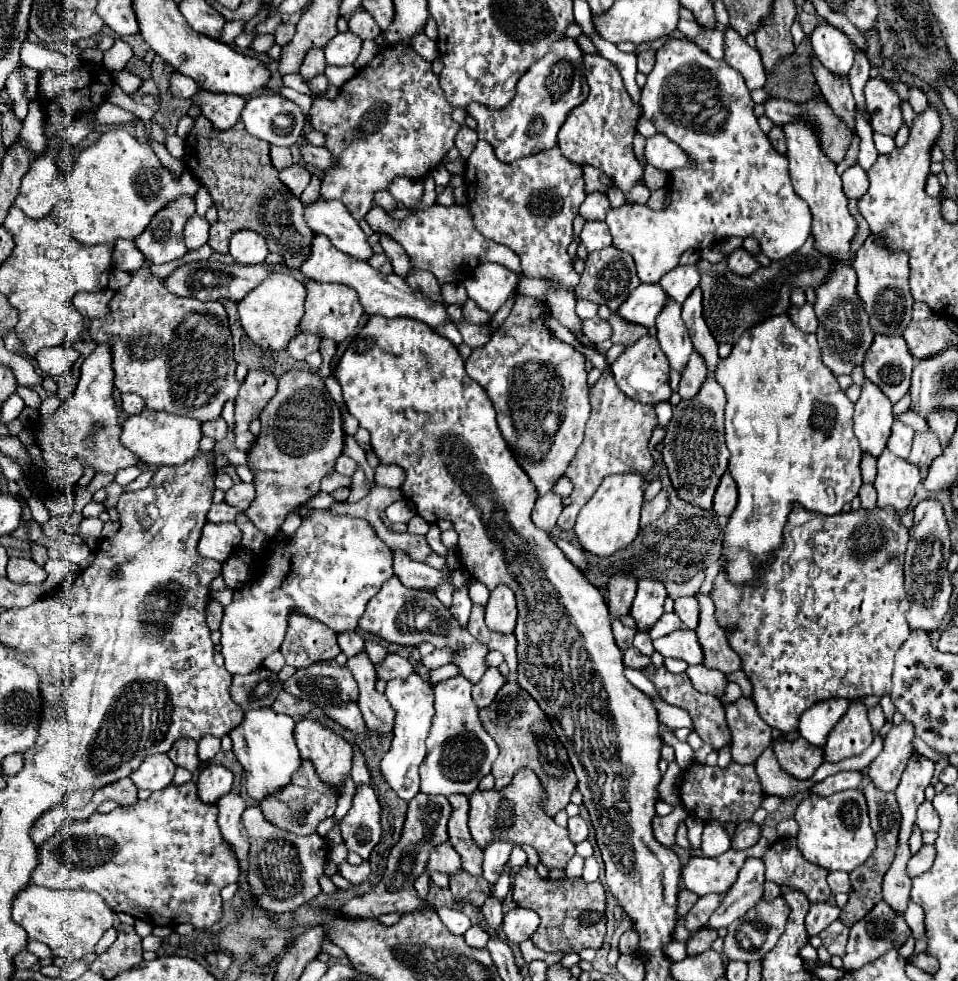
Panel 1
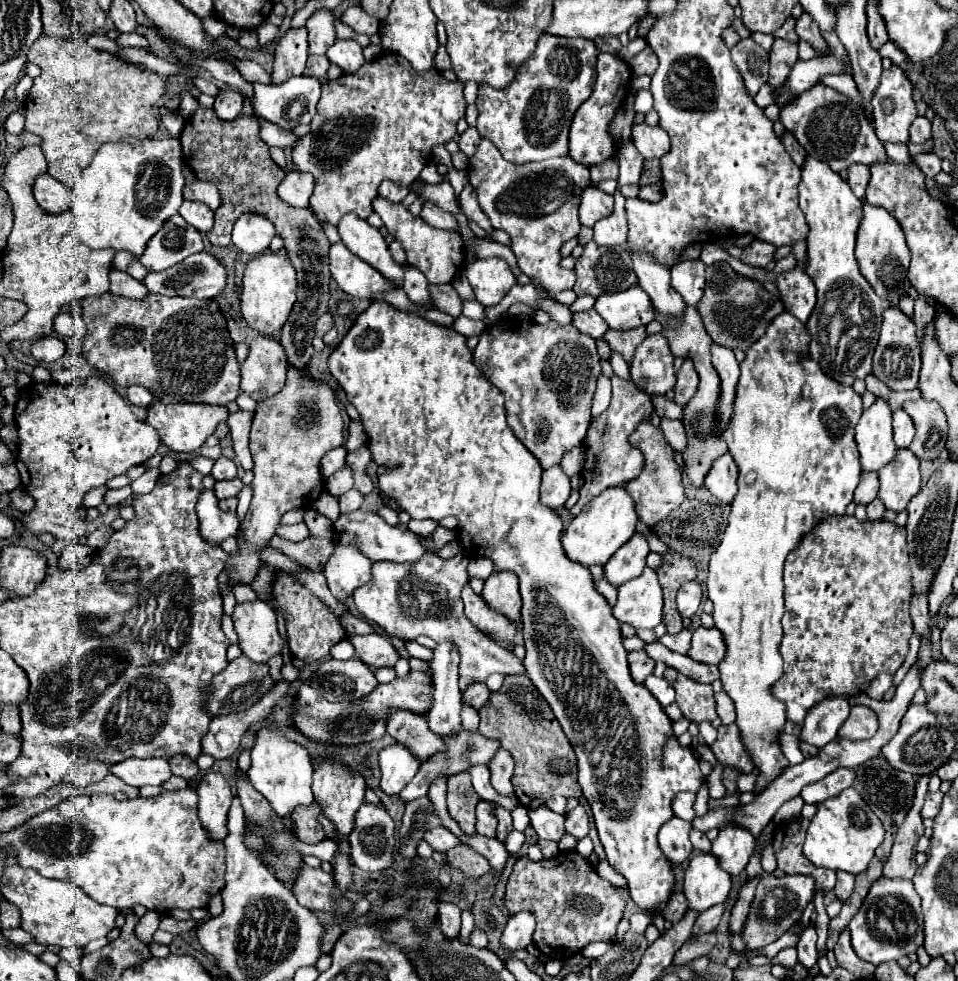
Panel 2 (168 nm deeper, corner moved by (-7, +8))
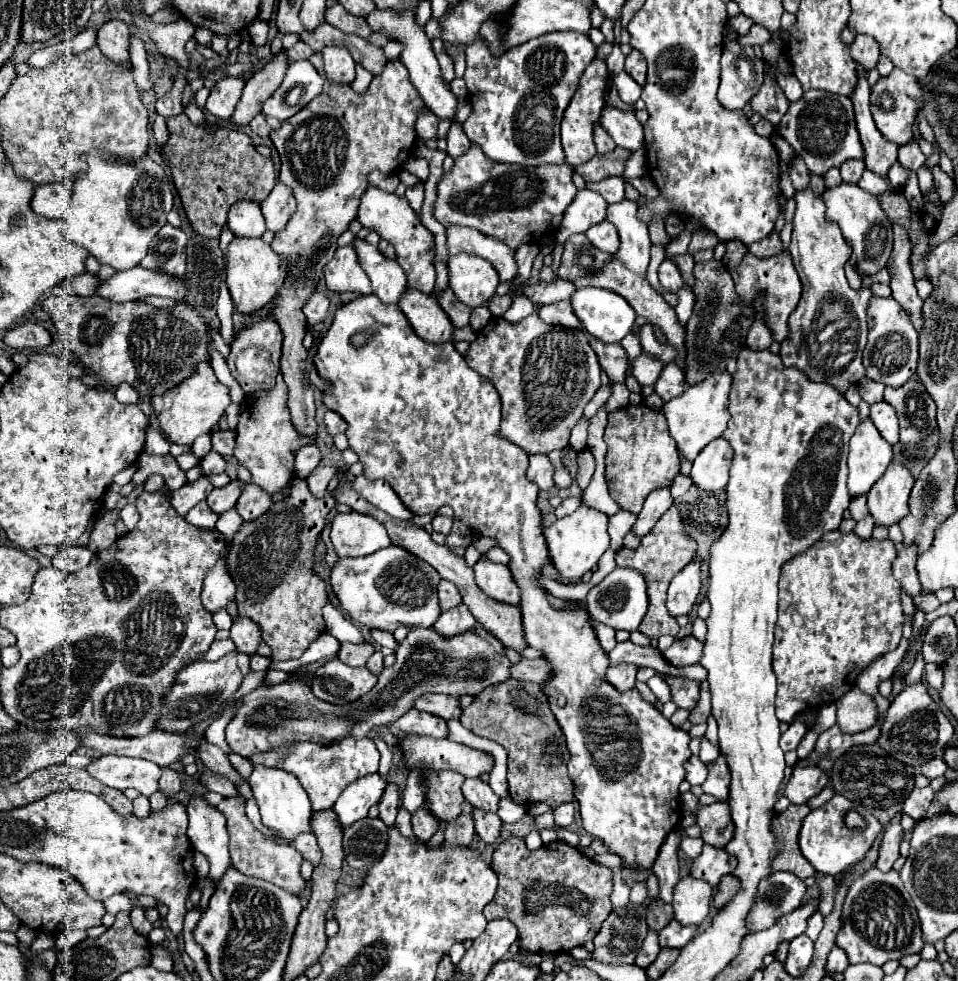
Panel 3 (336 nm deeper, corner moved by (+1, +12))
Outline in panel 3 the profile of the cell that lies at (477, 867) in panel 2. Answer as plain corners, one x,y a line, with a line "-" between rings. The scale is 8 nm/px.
466,802
462,806
462,814
460,818
456,818
454,822
446,824
444,830
444,846
472,846
472,838
474,838
474,822
472,822
472,806

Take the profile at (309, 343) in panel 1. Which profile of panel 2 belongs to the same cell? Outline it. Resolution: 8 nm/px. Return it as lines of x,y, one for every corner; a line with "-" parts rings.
324,312
318,320
316,320
316,336
324,336
330,328
334,326
334,320
332,320
332,314
330,312

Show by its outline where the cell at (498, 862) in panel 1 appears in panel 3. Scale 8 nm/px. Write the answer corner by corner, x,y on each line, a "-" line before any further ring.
468,778
462,786
462,792
464,792
464,798
474,804
476,808
480,810
486,810
486,812
498,812
498,802
500,798
492,792
492,788
482,782
480,778

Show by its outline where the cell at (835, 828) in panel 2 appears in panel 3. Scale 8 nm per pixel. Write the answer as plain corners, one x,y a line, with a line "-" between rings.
834,794
834,798
830,802
826,802
824,806
812,810
800,828
800,852
812,862
812,866
818,872
824,874
834,874
838,876
840,872
844,872
846,868
850,868
852,864
856,864
858,860
862,860
862,856
870,850
872,842
876,840
876,836
880,834
882,826
874,816
866,816
862,818
862,826
848,826
846,824
846,816
854,810
854,804
848,798
842,798
840,794

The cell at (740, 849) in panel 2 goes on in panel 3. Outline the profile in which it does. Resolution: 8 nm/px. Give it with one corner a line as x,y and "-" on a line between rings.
704,846
702,854
692,862
690,874
706,880
708,884
712,884
712,888
716,888
720,878
730,874
730,870
734,870
734,858
726,854
726,848

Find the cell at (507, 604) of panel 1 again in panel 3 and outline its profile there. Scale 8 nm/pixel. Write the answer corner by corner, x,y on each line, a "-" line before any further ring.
482,556
474,566
474,576
476,576
476,584
480,586
480,590
492,600
498,600
504,604
520,602
520,590
508,566
494,564

